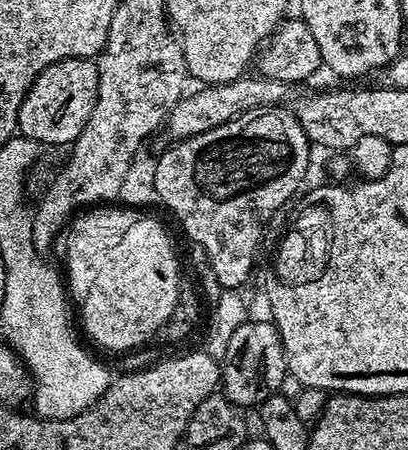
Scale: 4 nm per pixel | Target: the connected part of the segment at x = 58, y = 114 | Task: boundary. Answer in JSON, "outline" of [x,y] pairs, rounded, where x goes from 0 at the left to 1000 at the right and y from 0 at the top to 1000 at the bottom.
{"outline":[[[225,131],[147,133],[115,147],[115,156],[86,173],[76,200],[56,218],[56,236],[47,236],[42,293],[103,324],[176,322],[194,307],[203,280],[213,280],[223,244],[233,244],[240,191],[238,144]]]}

